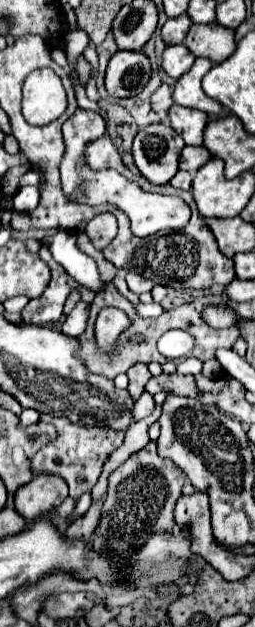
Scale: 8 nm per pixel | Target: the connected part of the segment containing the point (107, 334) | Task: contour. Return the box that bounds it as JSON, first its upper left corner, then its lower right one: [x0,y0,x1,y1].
[94,308,130,354]

